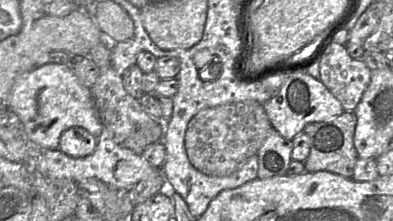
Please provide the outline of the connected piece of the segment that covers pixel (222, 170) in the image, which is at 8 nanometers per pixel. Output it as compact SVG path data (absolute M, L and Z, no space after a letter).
M245 101L205 108L191 118L184 144L191 165L200 172L225 177L235 172L246 159L257 156L259 148L274 130L262 104Z

